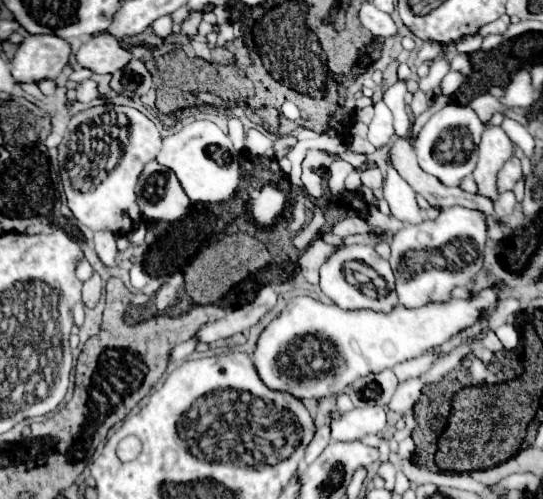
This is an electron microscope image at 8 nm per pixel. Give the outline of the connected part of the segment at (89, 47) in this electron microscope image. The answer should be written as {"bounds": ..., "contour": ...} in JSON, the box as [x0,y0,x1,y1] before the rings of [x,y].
{"bounds":[75,35,133,75],"contour":[[[97,35],[89,37],[81,45],[81,49],[75,53],[75,59],[81,67],[91,69],[97,75],[105,75],[123,69],[133,57],[125,47],[121,47],[119,39],[109,35]]]}

